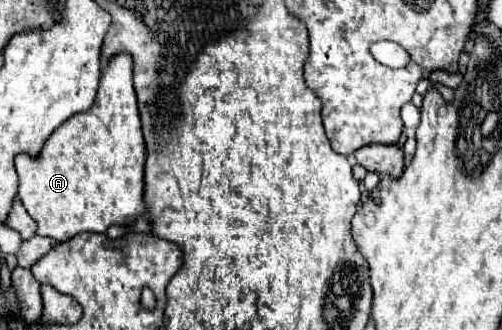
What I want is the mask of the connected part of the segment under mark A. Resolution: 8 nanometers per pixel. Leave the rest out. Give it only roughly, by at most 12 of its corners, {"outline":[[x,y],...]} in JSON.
{"outline":[[132,55],[94,105],[16,157],[38,235],[68,241],[146,209]]}

